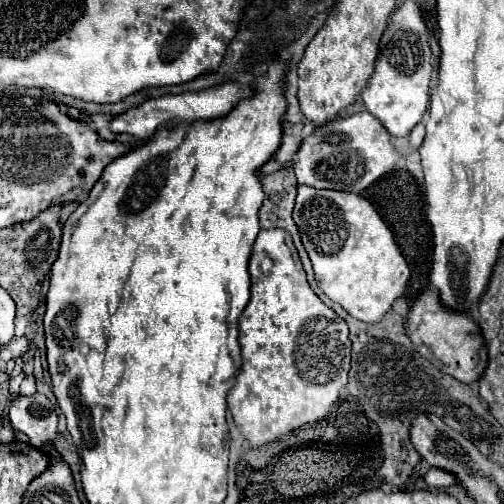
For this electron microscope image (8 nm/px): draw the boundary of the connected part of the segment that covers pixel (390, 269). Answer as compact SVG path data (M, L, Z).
M299 186L293 220L313 262L319 288L353 318L369 324L379 322L391 308L393 300L405 294L409 266L397 248L391 230L385 226L367 198L355 192Z

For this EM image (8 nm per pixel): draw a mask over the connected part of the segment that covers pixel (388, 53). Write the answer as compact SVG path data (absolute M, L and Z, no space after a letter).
M415 2L399 6L387 30L381 36L379 58L375 62L375 72L367 90L361 92L365 108L381 120L381 124L395 136L409 136L413 126L423 118L429 106L429 80L431 80L431 48L427 44L429 30L423 24L421 12Z

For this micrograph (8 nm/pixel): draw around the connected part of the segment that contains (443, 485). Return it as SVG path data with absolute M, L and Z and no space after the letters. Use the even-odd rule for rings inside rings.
M429 468L429 472L423 476L423 480L429 486L429 490L447 490L457 484L455 474L447 472L447 470L439 470L439 468Z

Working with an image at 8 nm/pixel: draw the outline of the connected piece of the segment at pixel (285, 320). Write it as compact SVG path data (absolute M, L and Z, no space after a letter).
M271 228L259 232L249 260L249 274L251 300L239 316L239 344L243 366L237 376L237 384L227 396L227 406L239 432L251 442L251 446L265 446L281 434L287 434L303 424L319 422L329 414L331 406L339 400L339 392L347 384L351 342L347 322L339 318L329 306L325 306L307 284L297 250L293 248L285 230Z

